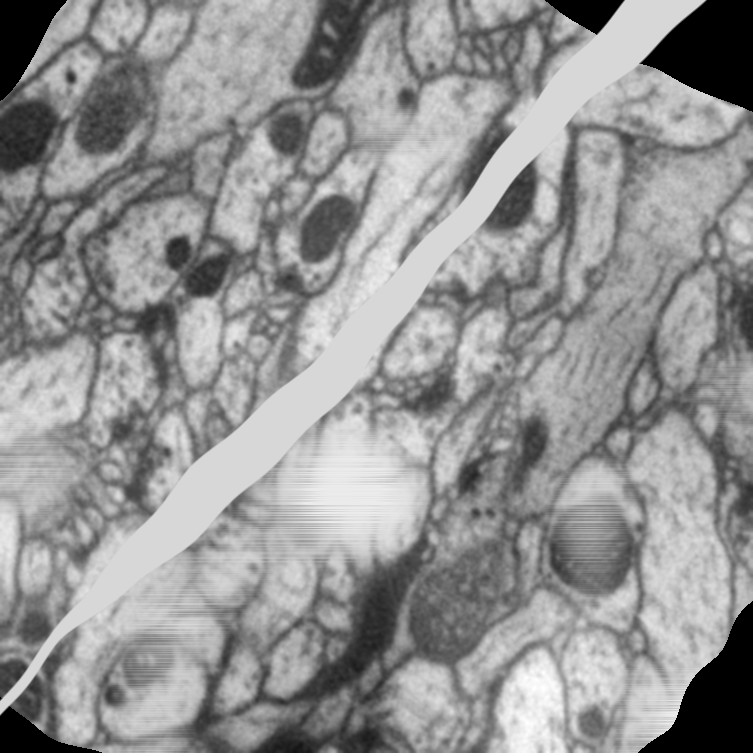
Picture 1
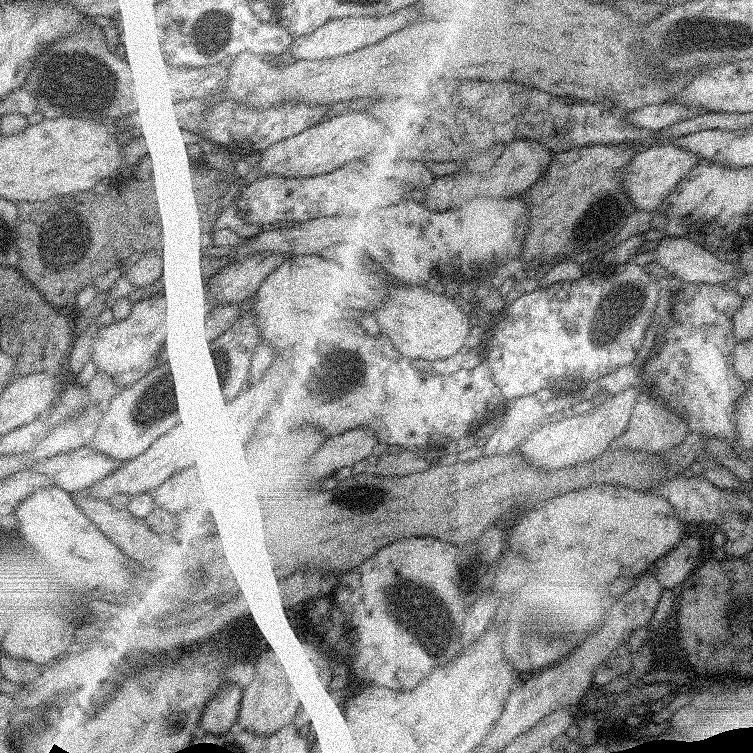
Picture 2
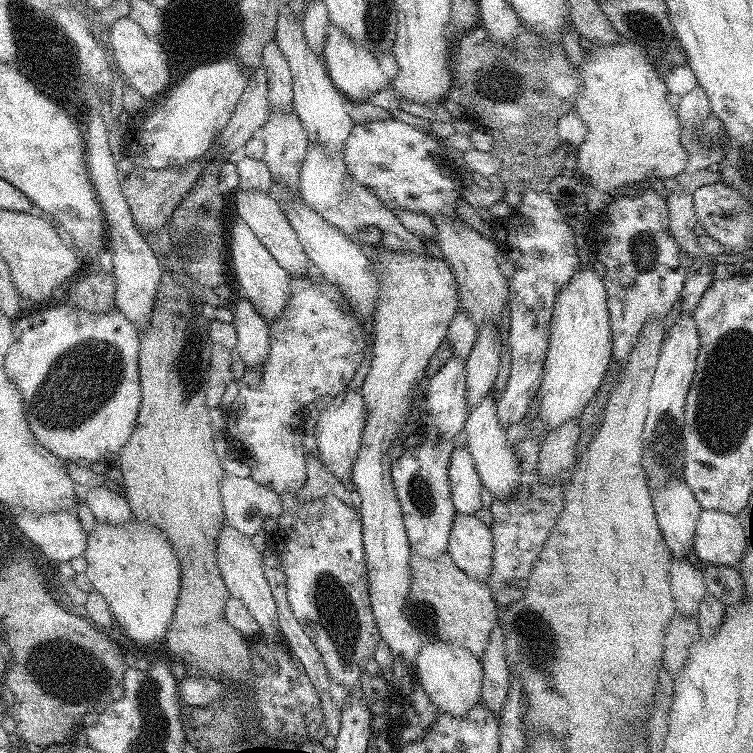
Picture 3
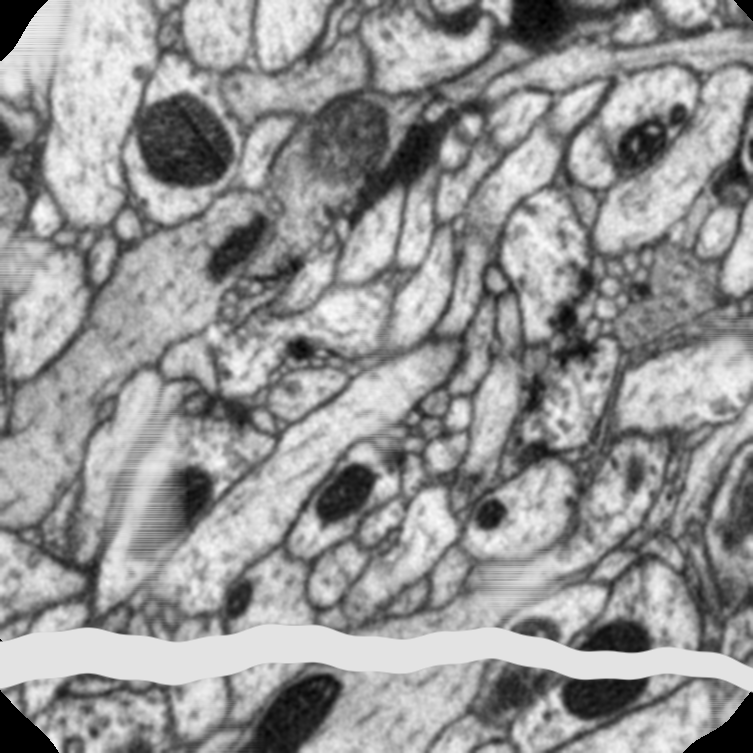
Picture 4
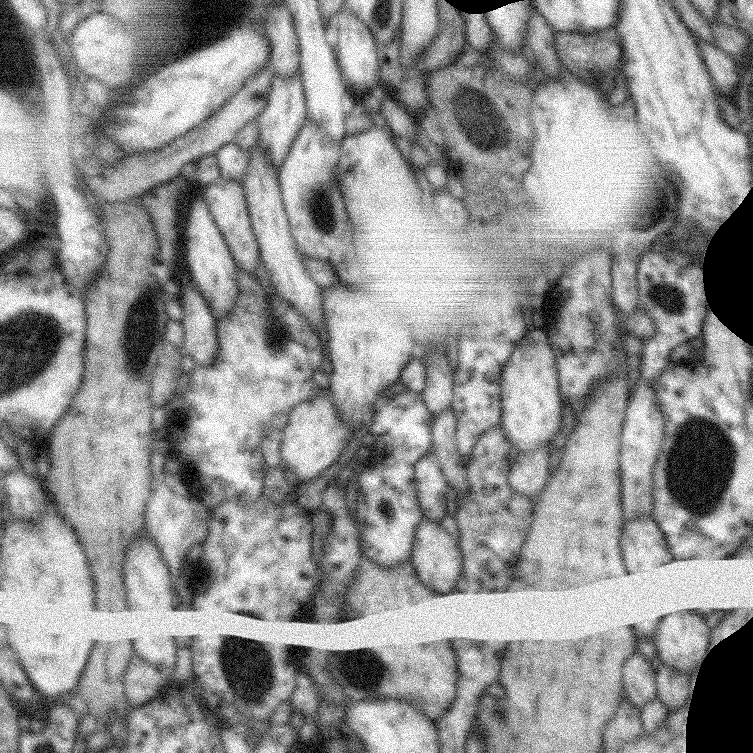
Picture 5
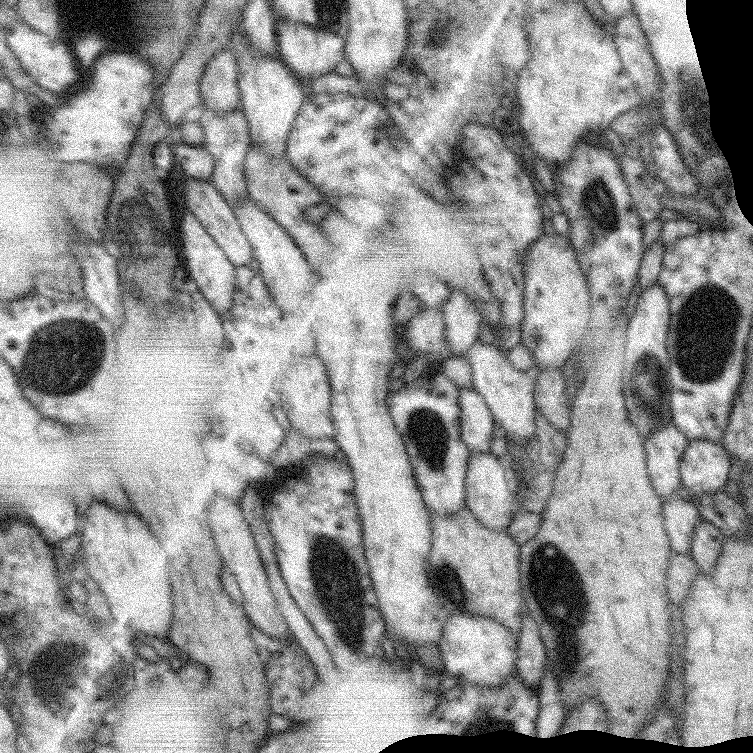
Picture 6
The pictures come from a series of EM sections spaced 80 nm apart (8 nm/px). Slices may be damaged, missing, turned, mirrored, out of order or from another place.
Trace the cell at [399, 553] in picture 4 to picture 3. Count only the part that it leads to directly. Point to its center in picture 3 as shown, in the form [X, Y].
[493, 458]

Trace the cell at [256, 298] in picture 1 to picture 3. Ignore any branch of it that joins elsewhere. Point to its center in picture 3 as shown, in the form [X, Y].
[482, 362]

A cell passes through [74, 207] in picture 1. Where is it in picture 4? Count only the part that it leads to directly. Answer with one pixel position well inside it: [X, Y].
[610, 567]

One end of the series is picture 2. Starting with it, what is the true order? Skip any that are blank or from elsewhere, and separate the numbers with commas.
2, 5, 3, 6, 4, 1

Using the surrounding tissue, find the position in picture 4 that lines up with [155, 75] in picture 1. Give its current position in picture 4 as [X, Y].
[461, 716]

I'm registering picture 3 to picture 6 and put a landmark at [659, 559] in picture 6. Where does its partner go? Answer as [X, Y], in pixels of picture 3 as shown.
[662, 635]

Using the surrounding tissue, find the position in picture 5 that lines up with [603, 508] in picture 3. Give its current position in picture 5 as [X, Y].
[572, 546]

